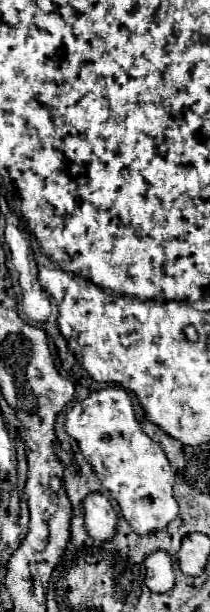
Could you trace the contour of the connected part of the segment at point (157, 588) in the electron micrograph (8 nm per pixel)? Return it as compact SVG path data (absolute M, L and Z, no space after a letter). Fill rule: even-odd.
M157 550L145 560L145 584L151 592L169 592L175 586L173 574L173 560L167 552Z

